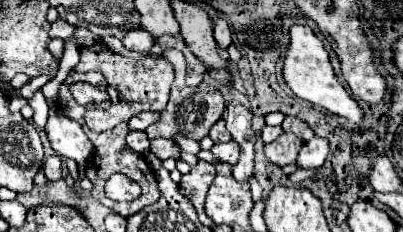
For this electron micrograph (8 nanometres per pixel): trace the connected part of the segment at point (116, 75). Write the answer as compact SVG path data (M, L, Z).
M96 43L92 47L80 49L80 63L74 67L74 71L86 73L86 71L94 71L94 67L104 67L104 77L108 79L110 87L114 87L118 91L120 99L118 99L118 103L112 103L112 107L108 107L108 109L88 109L84 113L84 121L88 125L88 129L108 131L114 125L118 125L120 121L132 119L140 111L162 111L166 107L168 91L174 81L174 71L164 57L160 57L160 59L146 57L142 61L134 61L134 59L128 59L128 57L122 57L122 55L110 51L104 43Z

